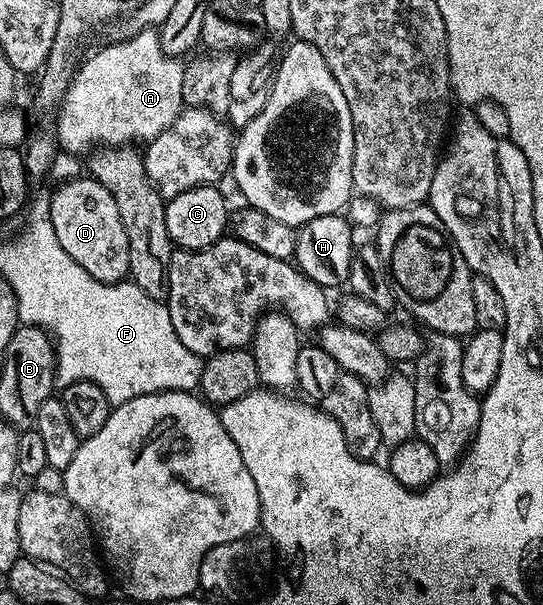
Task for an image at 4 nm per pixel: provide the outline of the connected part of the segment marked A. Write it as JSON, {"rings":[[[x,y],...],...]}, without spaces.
{"rings":[[[143,28],[131,35],[128,41],[119,41],[116,45],[107,45],[97,50],[75,70],[75,78],[69,83],[63,102],[53,118],[53,132],[62,152],[87,155],[100,147],[139,143],[135,141],[146,143],[161,135],[161,131],[170,127],[173,119],[177,119],[177,115],[183,112],[185,106],[181,95],[181,79],[184,62],[167,57],[154,28]]]}

